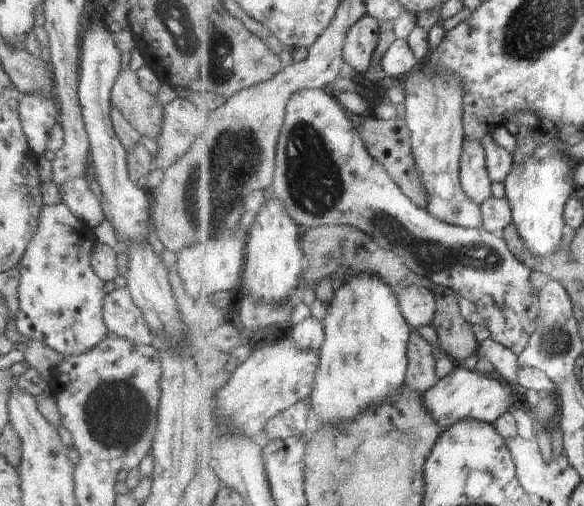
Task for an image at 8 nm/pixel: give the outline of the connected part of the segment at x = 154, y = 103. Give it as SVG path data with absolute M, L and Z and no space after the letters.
M120 70L113 85L110 101L140 136L156 138L163 124L163 102L141 87L135 71Z

